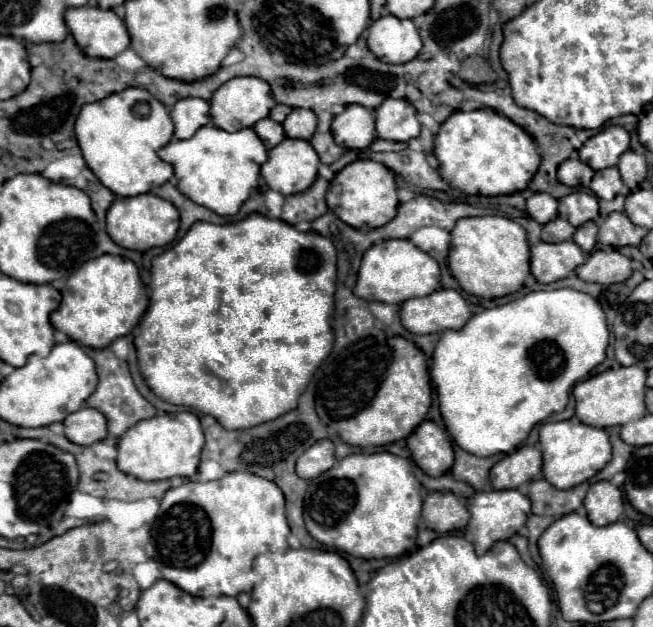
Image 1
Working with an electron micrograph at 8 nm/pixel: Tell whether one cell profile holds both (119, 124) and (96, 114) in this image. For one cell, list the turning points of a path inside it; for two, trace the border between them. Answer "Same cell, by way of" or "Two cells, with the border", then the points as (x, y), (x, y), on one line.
Same cell, by way of (106, 122)

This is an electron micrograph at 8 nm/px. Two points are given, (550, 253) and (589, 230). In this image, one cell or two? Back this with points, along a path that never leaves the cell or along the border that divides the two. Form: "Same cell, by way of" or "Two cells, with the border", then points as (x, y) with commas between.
Two cells, with the border (573, 239), (573, 241), (576, 244), (578, 244), (578, 246), (585, 253), (588, 254)

